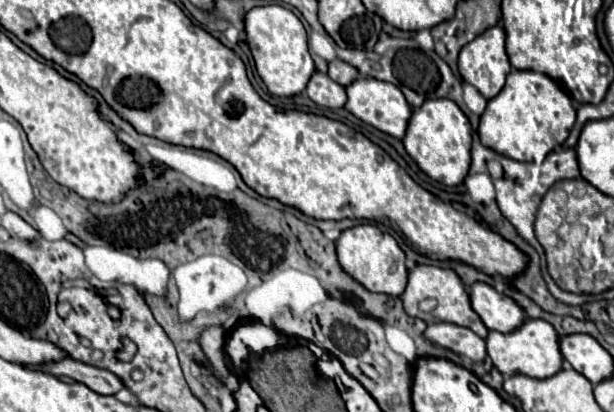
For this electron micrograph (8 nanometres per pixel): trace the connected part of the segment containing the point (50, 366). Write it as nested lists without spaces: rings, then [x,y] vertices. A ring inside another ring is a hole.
[[[63,357],[59,361],[45,361],[39,365],[25,365],[27,369],[35,369],[35,371],[43,371],[43,373],[51,373],[55,377],[71,377],[83,385],[87,385],[89,389],[103,393],[103,395],[113,395],[115,391],[123,389],[123,383],[105,369],[75,361],[71,357]]]

